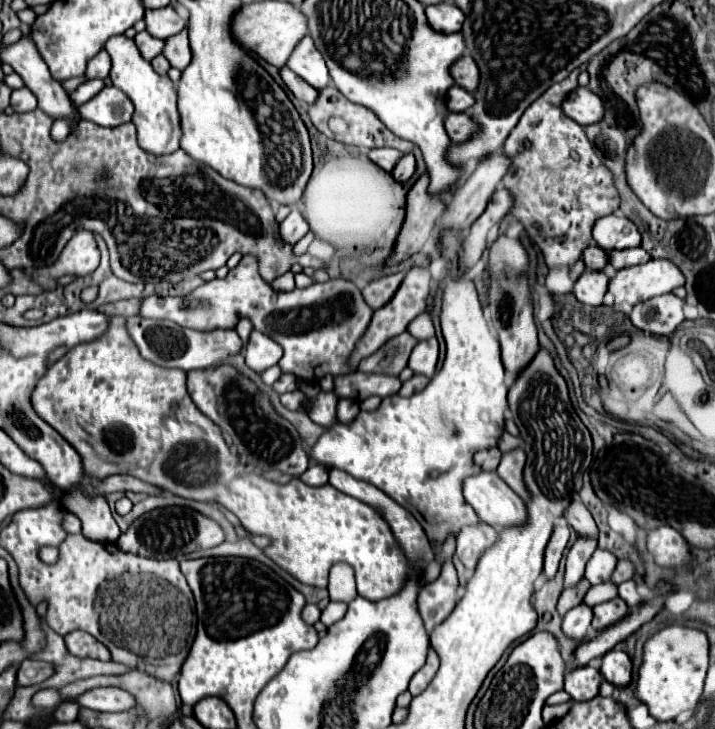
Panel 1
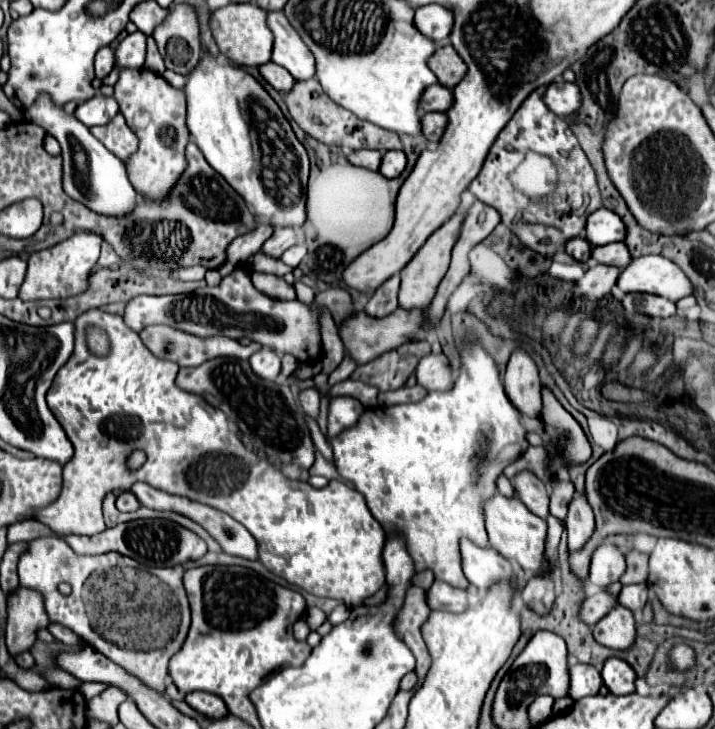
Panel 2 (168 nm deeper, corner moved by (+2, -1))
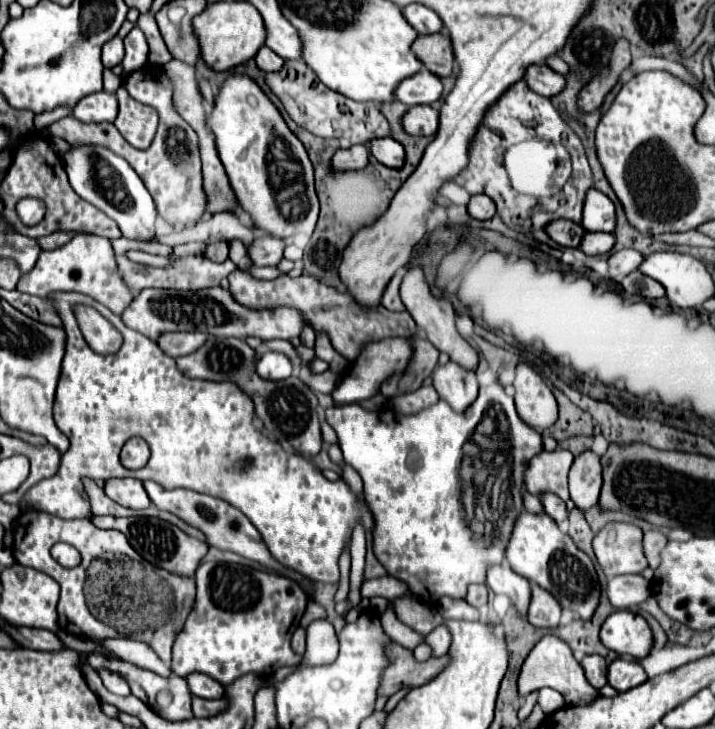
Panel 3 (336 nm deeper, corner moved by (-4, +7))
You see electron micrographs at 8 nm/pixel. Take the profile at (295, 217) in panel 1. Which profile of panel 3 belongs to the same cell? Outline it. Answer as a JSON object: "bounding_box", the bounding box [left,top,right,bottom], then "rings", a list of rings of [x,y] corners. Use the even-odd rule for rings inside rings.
{"bounding_box":[247,235,285,267],"rings":[[[257,235],[253,245],[247,249],[253,265],[257,267],[277,267],[283,259],[285,241],[273,235]]]}

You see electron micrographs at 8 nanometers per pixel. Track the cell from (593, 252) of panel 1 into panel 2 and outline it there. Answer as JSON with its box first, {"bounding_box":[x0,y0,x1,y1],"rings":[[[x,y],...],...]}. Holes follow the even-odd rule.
{"bounding_box":[565,237,591,263],"rings":[[[575,237],[575,239],[571,239],[569,243],[565,243],[565,251],[567,251],[573,259],[577,259],[577,261],[581,261],[581,263],[591,257],[591,245],[589,245],[585,239],[581,239],[581,237]]]}

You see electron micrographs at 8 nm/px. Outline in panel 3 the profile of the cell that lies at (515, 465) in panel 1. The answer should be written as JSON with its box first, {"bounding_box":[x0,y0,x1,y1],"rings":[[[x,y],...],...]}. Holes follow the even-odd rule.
{"bounding_box":[539,493,567,523],"rings":[[[541,493],[539,499],[541,499],[541,503],[543,503],[545,513],[547,513],[551,519],[555,519],[557,523],[561,523],[561,521],[567,519],[565,503],[563,503],[555,493]]]}

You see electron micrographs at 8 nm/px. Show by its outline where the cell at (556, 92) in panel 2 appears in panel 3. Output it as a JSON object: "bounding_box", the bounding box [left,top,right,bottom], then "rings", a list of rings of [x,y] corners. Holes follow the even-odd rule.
{"bounding_box":[525,65,567,97],"rings":[[[535,65],[533,69],[529,69],[529,73],[525,75],[525,81],[527,85],[543,95],[543,97],[553,97],[553,95],[559,95],[565,85],[567,85],[567,79],[565,75],[553,71],[549,65]]]}

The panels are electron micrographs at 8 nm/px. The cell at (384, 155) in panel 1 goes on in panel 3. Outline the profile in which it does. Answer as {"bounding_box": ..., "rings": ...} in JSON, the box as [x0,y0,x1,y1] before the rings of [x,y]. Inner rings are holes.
{"bounding_box":[333,145,369,171],"rings":[[[353,145],[349,149],[339,149],[335,155],[333,155],[333,167],[339,169],[339,171],[345,171],[345,169],[363,169],[369,165],[369,147],[367,145]]]}

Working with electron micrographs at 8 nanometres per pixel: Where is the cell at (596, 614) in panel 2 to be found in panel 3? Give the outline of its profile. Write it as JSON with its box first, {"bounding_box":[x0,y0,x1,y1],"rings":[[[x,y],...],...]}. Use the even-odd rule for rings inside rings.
{"bounding_box":[607,575,651,609],"rings":[[[617,575],[607,583],[607,597],[615,609],[629,609],[651,595],[651,585],[641,575]]]}

